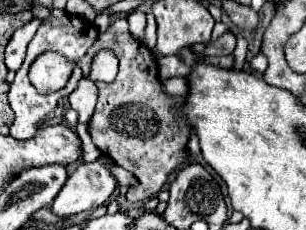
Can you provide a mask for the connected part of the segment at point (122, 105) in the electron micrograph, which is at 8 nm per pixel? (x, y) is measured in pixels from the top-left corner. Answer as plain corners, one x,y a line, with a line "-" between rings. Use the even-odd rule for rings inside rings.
125,17
115,19
105,33
99,33
85,59
81,59
85,77
89,77
91,61
101,49
109,49
117,55
119,73
113,83
95,83
99,89
99,101
89,121
89,133
101,153
139,177
139,187
131,187
127,191
127,199
131,203
145,201
157,195
167,183
169,175
187,161
187,141
191,129
185,123
177,123
173,117
175,101
181,101
181,97
169,97
159,89
157,61
145,43
131,37

